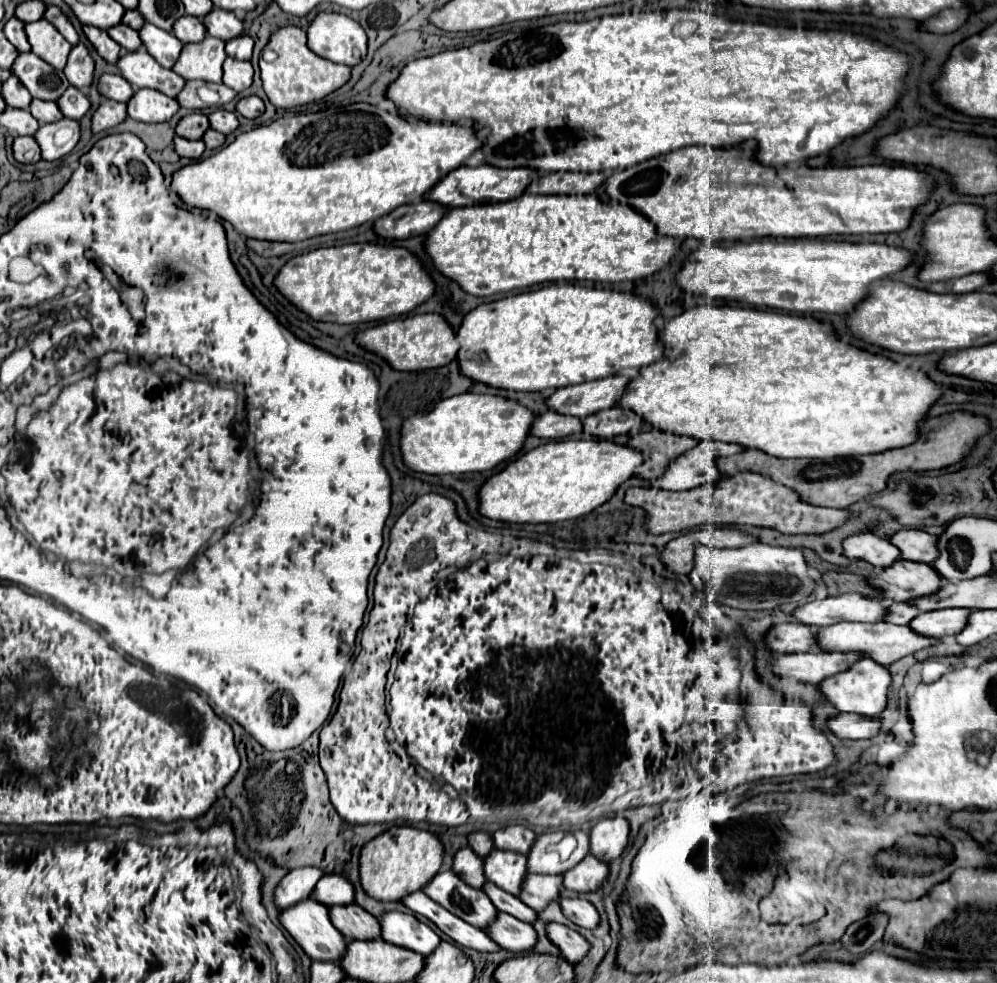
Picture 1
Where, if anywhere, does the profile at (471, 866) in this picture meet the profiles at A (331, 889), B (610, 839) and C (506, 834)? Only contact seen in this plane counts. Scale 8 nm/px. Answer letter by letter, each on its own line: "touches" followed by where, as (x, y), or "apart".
A: apart
B: apart
C: apart

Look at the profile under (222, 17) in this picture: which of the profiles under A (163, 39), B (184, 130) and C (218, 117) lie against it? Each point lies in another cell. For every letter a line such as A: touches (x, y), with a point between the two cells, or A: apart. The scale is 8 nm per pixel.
A: apart
B: apart
C: apart

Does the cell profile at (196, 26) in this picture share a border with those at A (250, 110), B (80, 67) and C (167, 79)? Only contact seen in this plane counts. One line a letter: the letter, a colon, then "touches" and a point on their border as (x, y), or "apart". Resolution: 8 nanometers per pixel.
A: apart
B: apart
C: apart

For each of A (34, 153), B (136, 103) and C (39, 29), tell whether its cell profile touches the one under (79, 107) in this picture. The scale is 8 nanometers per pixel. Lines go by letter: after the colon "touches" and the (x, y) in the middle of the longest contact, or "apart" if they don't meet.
A: apart
B: apart
C: apart

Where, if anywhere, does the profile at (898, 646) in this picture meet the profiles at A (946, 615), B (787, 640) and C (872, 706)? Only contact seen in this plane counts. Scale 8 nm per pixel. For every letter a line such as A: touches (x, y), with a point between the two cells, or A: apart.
A: touches (923, 634)
B: touches (817, 639)
C: touches (876, 661)

